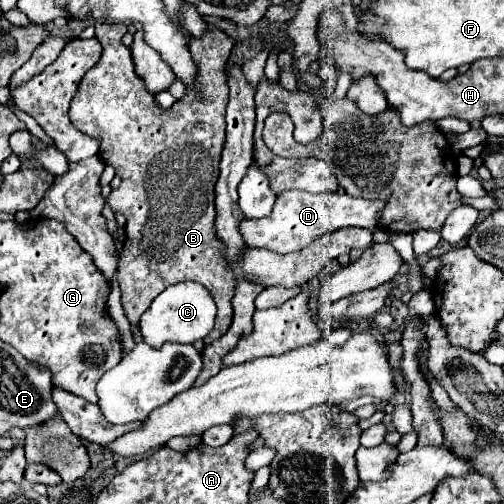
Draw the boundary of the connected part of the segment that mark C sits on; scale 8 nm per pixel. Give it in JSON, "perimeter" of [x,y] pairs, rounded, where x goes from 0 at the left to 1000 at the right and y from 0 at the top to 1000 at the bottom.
{"perimeter":[[[361,558],[349,565],[329,569],[294,609],[294,617],[278,633],[278,657],[286,669],[286,681],[302,688],[317,688],[329,677],[341,681],[385,681],[393,673],[405,673],[425,653],[429,633],[429,601],[409,569],[397,569],[397,562]]]}

